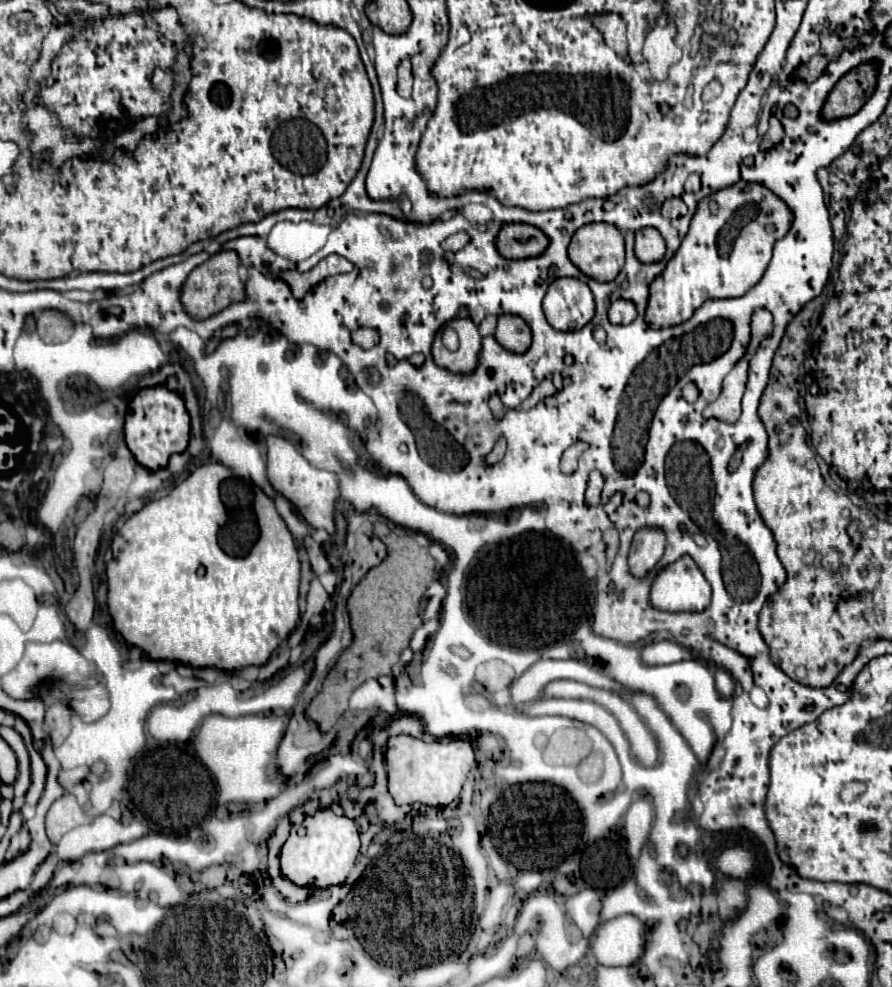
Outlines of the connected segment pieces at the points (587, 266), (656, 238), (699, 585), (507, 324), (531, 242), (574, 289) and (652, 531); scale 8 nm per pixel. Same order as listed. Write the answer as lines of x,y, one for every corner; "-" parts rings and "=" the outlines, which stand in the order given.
586,224
574,232
568,256
592,280
610,282
624,266
624,236
612,224
=
642,228
636,232
634,252
640,262
658,262
666,252
666,242
656,228
=
690,556
662,568
652,582
652,606
668,612
700,612
710,604
710,584
=
502,314
498,316
498,328
494,338
510,352
526,352
532,342
532,332
520,316
=
522,222
502,224
496,236
496,248
504,258
532,258
546,250
548,238
542,230
=
556,278
544,296
544,314
556,330
580,330
594,316
594,296
578,278
=
640,528
634,534
632,548
630,548
630,570
634,576
644,576
656,562
662,558
666,548
666,536
658,532
658,528

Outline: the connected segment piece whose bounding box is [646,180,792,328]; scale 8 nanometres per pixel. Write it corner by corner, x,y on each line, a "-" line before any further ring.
740,180
702,198
678,252
650,284
648,326
678,326
690,320
704,300
744,296
762,278
772,258
774,242
788,232
790,222
788,206
760,184

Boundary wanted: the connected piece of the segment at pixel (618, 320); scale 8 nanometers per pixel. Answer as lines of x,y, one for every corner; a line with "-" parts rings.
616,300
608,310
608,318
612,324
630,324
636,318
636,308
628,300

